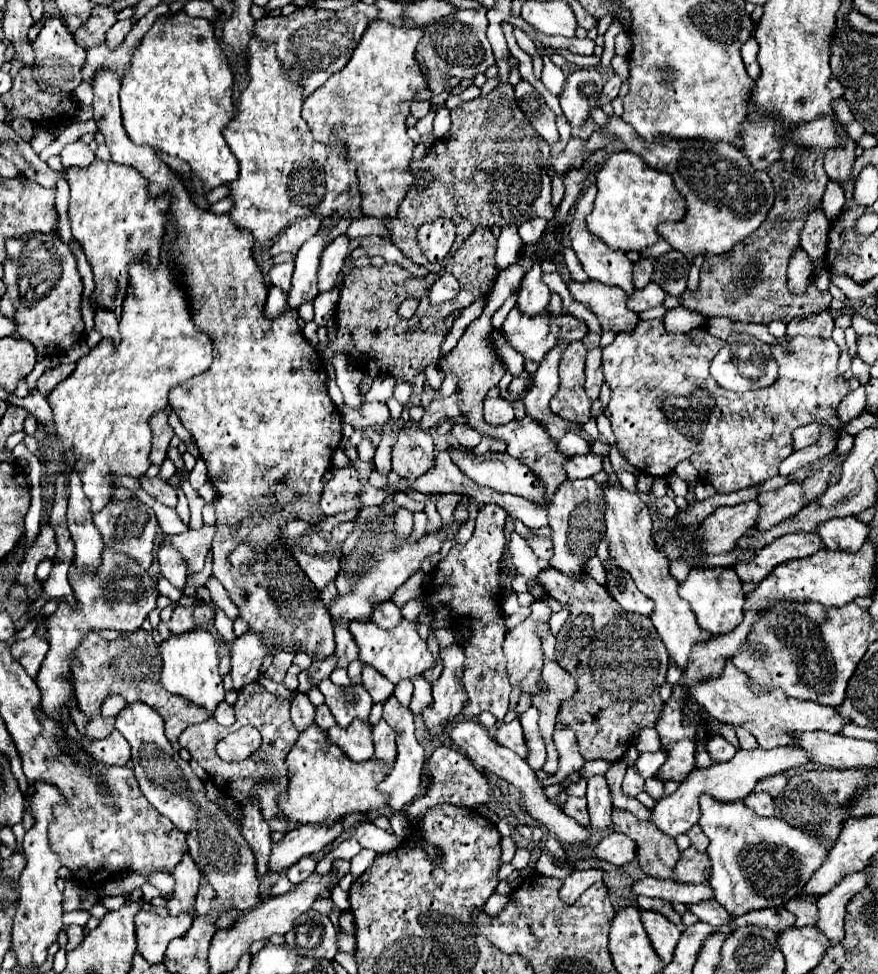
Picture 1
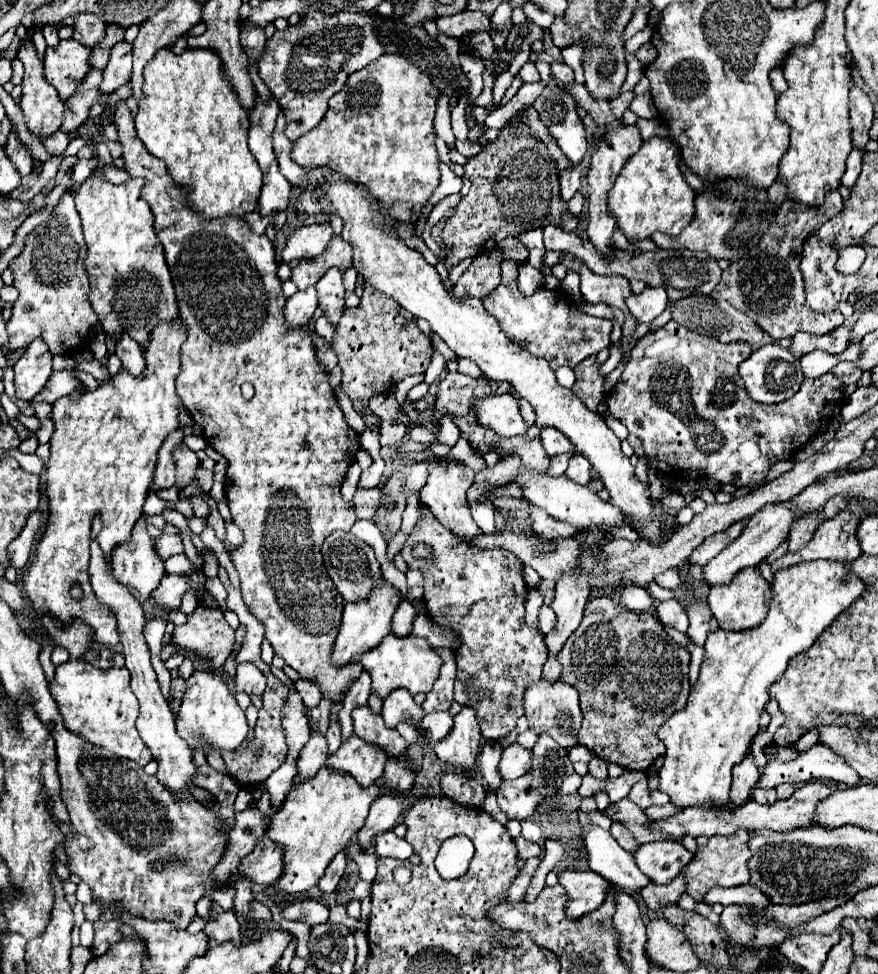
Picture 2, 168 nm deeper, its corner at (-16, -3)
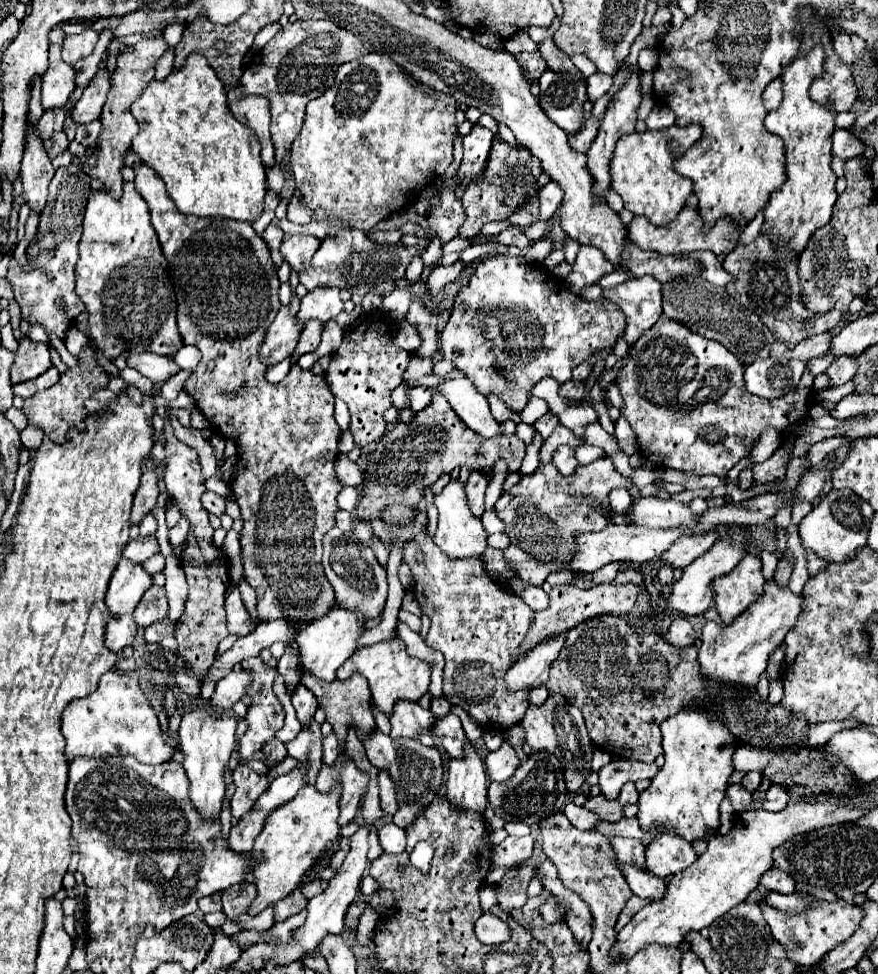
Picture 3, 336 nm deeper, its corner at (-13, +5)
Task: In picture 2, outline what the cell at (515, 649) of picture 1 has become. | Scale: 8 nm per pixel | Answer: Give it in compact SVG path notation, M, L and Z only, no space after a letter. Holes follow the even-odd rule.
M540 677L538 681L534 681L526 687L524 711L526 711L530 727L534 729L536 735L548 733L558 745L562 745L566 749L578 745L576 733L580 727L582 713L580 713L580 705L578 705L578 693L576 693L576 689L572 689L572 685L566 685L560 679L558 681L546 681L544 677Z

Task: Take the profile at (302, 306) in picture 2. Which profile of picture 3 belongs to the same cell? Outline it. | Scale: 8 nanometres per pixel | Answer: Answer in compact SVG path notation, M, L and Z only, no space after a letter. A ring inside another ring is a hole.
M281 305L275 321L269 325L265 333L265 341L261 343L259 357L261 361L265 361L267 367L277 365L293 355L297 341L299 341L297 317L291 315L289 305Z

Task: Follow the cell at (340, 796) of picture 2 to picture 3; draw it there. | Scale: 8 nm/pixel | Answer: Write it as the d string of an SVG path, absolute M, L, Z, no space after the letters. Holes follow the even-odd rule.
M313 785L299 789L297 797L269 813L263 831L253 843L253 875L257 885L257 897L249 905L249 915L259 915L263 909L275 905L301 885L301 877L315 865L325 843L335 841L339 835L339 793L319 793Z

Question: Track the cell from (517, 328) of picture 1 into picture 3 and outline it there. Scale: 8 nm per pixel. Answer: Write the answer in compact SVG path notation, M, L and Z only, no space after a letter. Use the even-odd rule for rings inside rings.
M487 255L481 259L469 279L469 283L457 293L453 313L441 335L443 359L451 361L455 369L463 371L477 391L485 397L497 395L513 413L521 413L529 401L529 389L541 377L553 377L557 383L571 381L571 371L595 351L615 345L617 337L625 331L625 315L617 305L607 299L585 301L571 293L567 287L539 267L531 267L523 257L509 255ZM479 317L481 317L481 337L479 337ZM539 329L543 331L539 347ZM481 359L481 363L479 363ZM499 371L507 371L509 379L503 379Z

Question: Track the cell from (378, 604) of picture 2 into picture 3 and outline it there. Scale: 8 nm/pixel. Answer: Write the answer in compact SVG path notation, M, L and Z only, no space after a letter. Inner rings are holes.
M335 607L325 617L321 617L321 621L313 621L305 629L301 629L301 633L295 639L297 645L299 645L299 653L301 653L299 671L315 675L321 681L333 681L335 679L335 671L357 649L355 641L357 641L359 633L363 631L361 625L363 625L363 619L359 615L355 615L351 611L345 611L341 607Z

